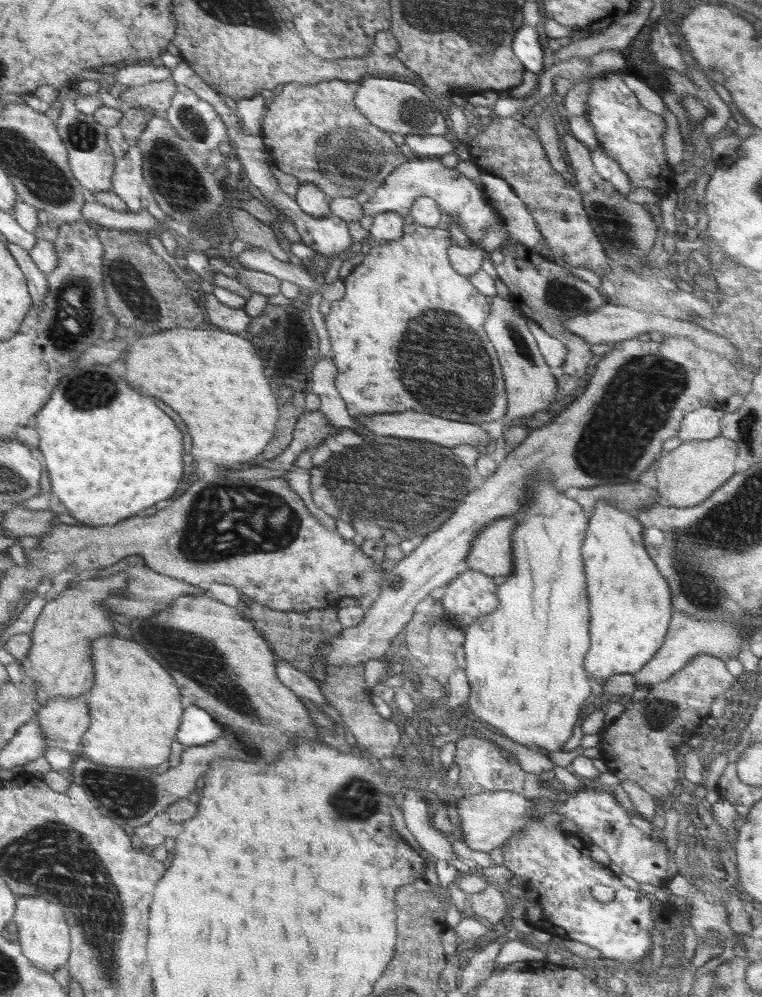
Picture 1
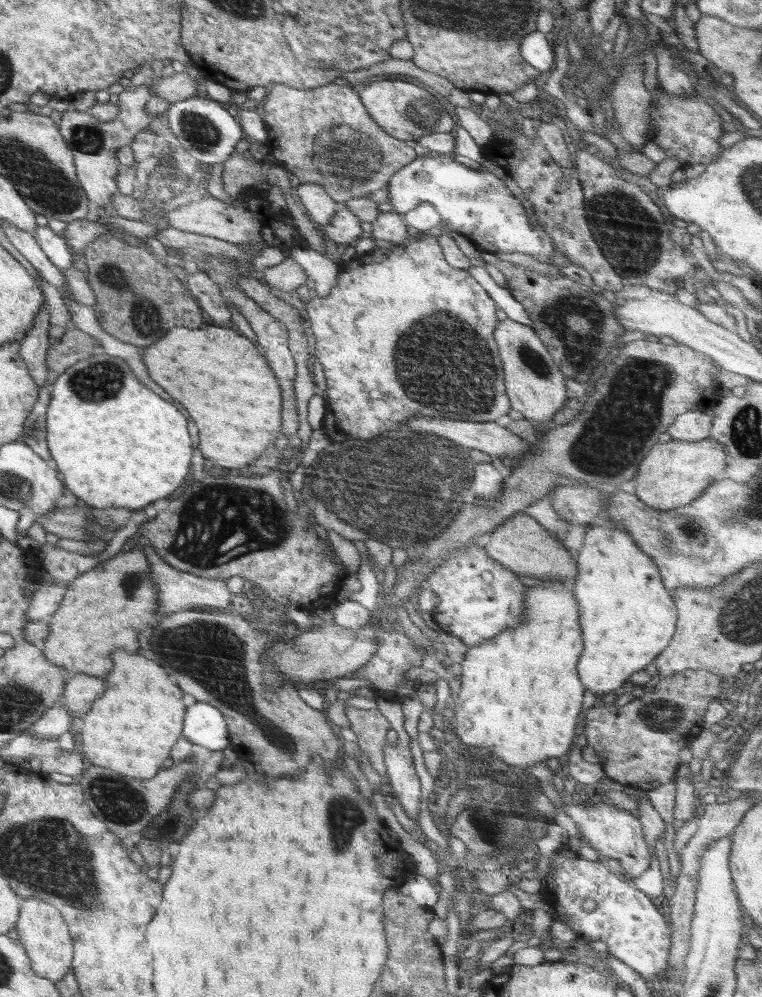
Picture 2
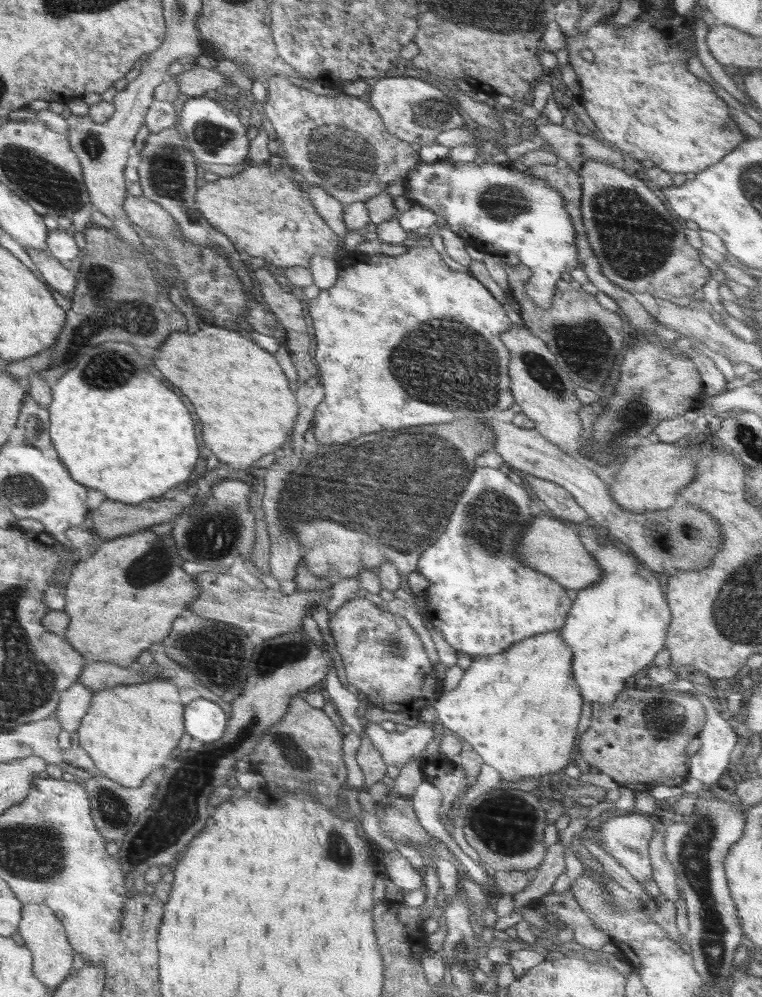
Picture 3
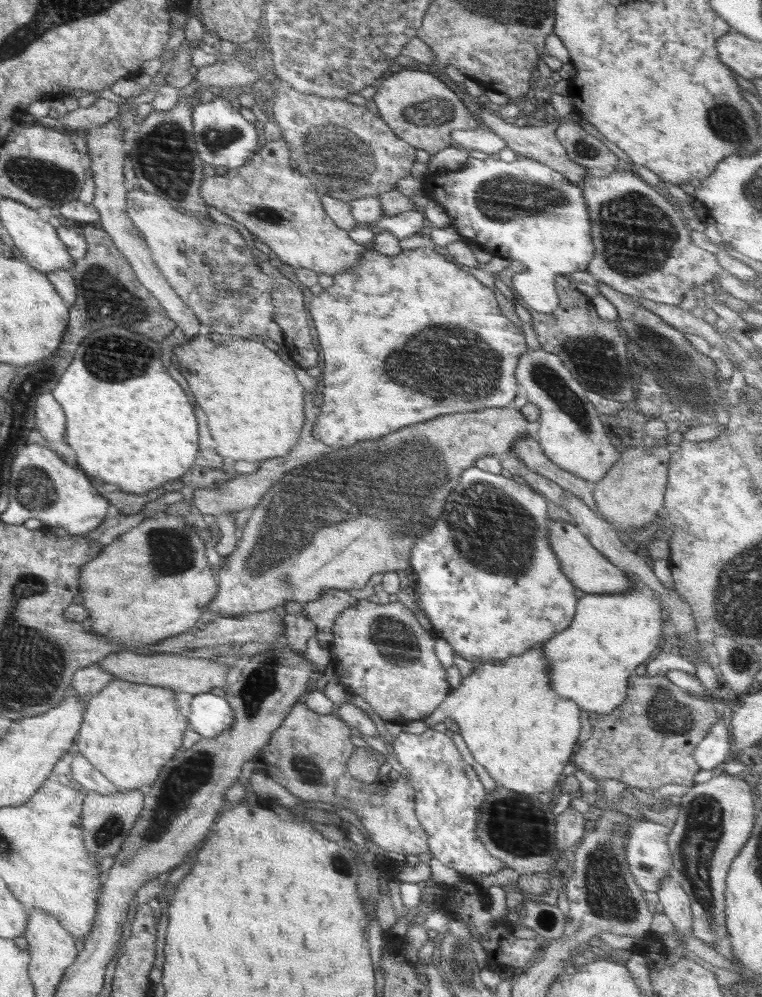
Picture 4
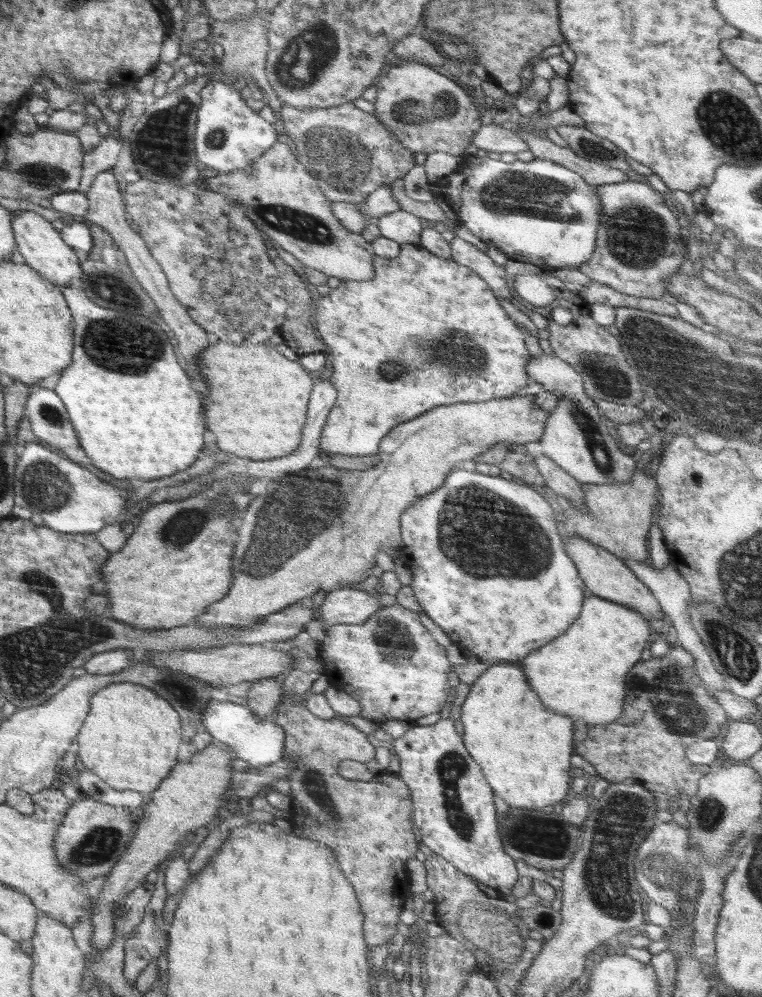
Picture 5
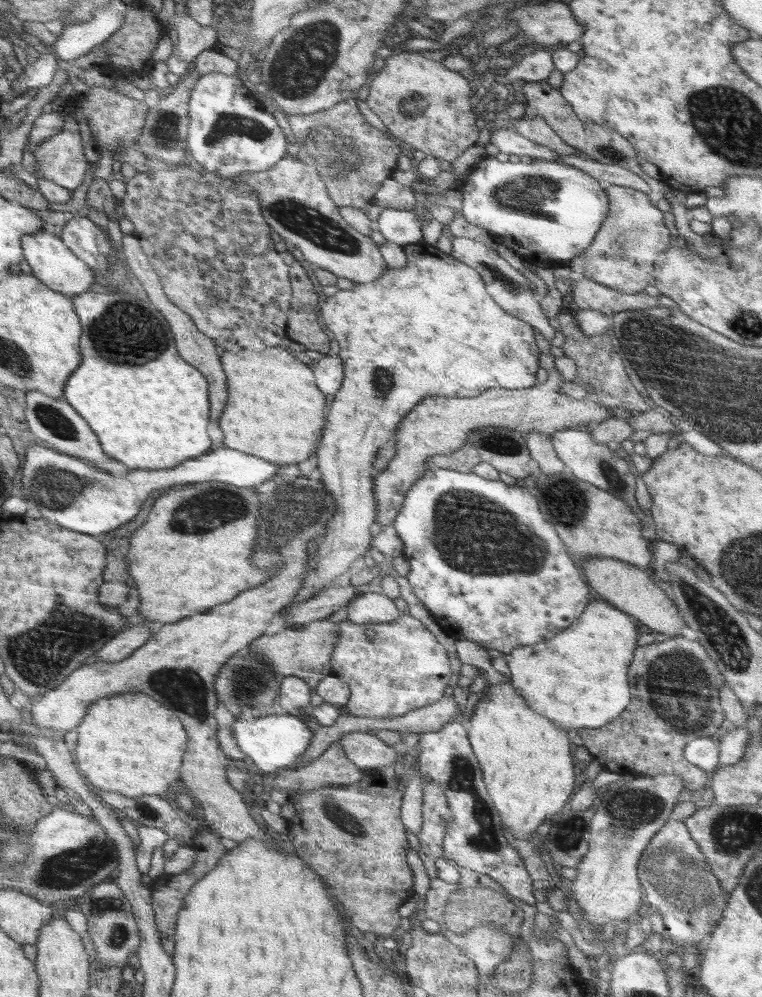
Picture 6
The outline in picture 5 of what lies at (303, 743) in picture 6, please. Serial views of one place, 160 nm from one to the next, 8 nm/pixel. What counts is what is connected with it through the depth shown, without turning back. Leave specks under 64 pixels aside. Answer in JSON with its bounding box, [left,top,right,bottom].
[203,701,284,767]

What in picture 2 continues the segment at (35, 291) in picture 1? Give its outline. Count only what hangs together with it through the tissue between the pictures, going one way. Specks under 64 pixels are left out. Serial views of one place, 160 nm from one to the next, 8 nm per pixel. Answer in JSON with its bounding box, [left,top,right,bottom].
[18,308,50,387]

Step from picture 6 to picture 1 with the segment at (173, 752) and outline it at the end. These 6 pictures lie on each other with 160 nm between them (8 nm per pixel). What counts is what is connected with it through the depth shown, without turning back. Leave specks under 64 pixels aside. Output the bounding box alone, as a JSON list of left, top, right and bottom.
[82,633,185,771]

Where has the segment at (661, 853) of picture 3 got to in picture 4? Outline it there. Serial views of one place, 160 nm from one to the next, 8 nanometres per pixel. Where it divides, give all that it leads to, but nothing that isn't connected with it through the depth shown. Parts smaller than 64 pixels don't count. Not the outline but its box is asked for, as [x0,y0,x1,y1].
[657,876,693,933]

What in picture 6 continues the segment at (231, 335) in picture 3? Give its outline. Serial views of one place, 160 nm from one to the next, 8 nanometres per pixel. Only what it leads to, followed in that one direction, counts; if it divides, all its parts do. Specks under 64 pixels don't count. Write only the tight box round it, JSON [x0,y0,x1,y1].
[220,346,326,466]

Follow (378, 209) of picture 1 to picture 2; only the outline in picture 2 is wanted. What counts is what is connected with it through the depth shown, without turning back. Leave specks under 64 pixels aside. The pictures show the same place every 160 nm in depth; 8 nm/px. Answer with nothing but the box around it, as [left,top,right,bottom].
[388,154,568,269]

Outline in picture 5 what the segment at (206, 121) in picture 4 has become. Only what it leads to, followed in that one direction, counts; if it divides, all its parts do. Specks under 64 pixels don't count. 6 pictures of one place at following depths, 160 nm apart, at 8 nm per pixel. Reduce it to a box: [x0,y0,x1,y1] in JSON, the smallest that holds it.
[194,81,276,174]

